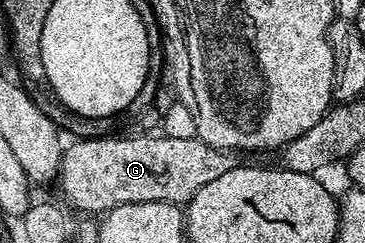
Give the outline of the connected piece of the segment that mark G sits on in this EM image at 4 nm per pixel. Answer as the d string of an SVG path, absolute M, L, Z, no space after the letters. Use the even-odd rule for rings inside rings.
M140 134L137 138L108 138L109 136L99 136L97 138L81 138L73 141L73 146L69 145L64 151L62 160L60 161L60 172L58 175L58 187L64 193L63 201L69 207L73 206L76 210L85 210L84 214L88 216L100 216L105 212L118 208L122 204L142 204L143 202L175 202L177 204L186 204L198 192L198 188L202 188L205 184L210 184L210 180L218 180L218 176L230 172L238 164L238 158L235 153L219 150L218 148L210 148L210 144L206 144L202 139L195 137L192 139L174 139L167 136L159 136L160 138L147 138L146 135Z

